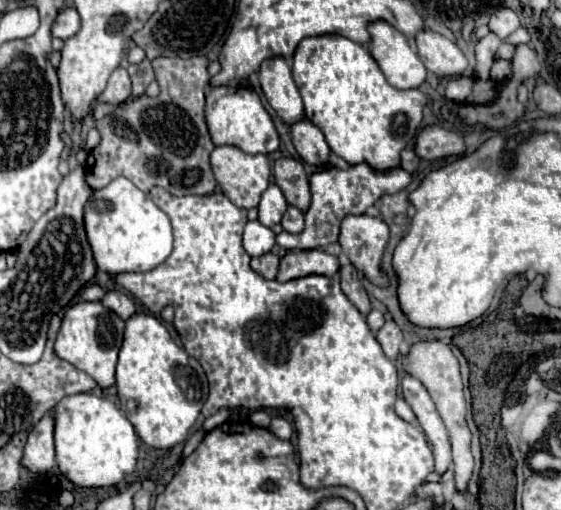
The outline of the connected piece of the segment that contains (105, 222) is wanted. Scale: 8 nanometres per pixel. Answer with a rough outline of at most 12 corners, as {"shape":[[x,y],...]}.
{"shape":[[117,177],[85,205],[97,269],[151,271],[169,217]]}

